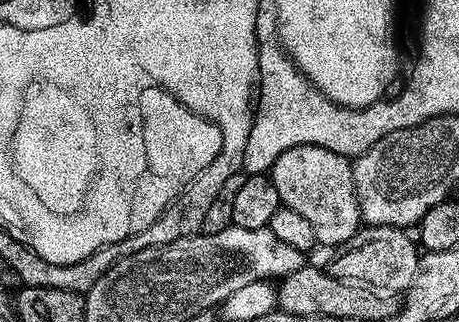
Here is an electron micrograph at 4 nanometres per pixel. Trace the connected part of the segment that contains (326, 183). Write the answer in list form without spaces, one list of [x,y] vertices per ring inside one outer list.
[[[301,145],[284,151],[270,168],[268,176],[280,195],[282,205],[298,212],[312,226],[319,246],[337,247],[358,233],[360,214],[351,158],[336,155],[336,151],[328,151],[324,147]]]

